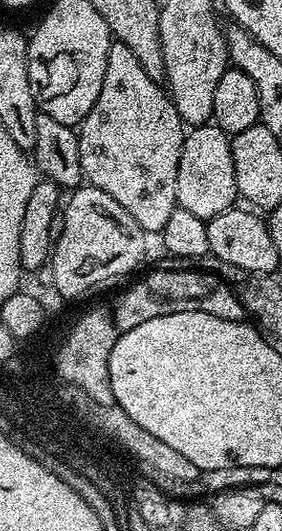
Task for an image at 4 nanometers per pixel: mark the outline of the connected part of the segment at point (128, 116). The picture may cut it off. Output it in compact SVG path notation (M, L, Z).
M114 42L110 46L110 54L106 54L106 74L102 74L102 90L98 90L98 100L92 105L90 114L86 114L84 121L78 125L78 135L80 138L80 161L84 171L84 180L93 188L106 190L106 194L110 194L110 198L114 198L114 202L118 202L118 206L122 206L122 210L126 210L126 214L130 214L130 218L134 218L134 222L138 222L138 226L143 228L145 233L163 233L166 221L170 219L170 214L174 214L174 210L178 206L176 202L178 158L182 158L182 142L186 135L186 125L180 119L176 107L173 106L172 97L168 95L167 91L159 83L152 81L145 70L142 70L139 59L135 57L130 47L124 43Z

